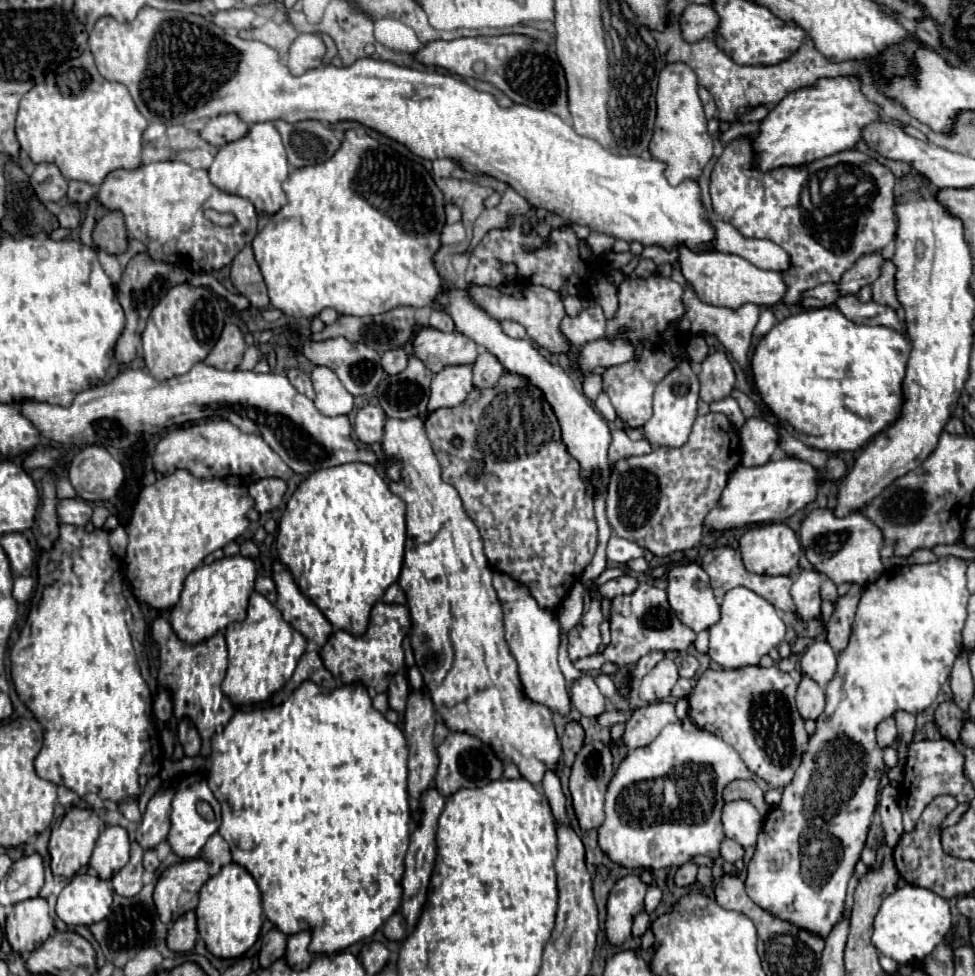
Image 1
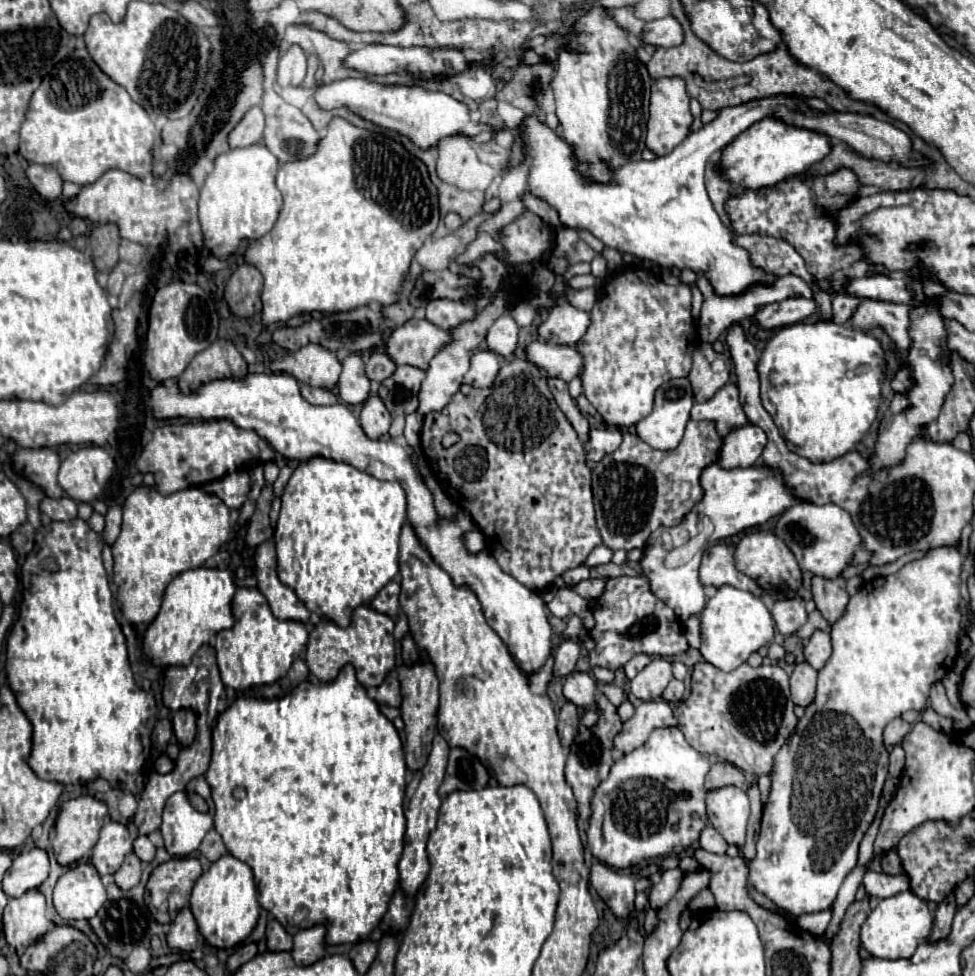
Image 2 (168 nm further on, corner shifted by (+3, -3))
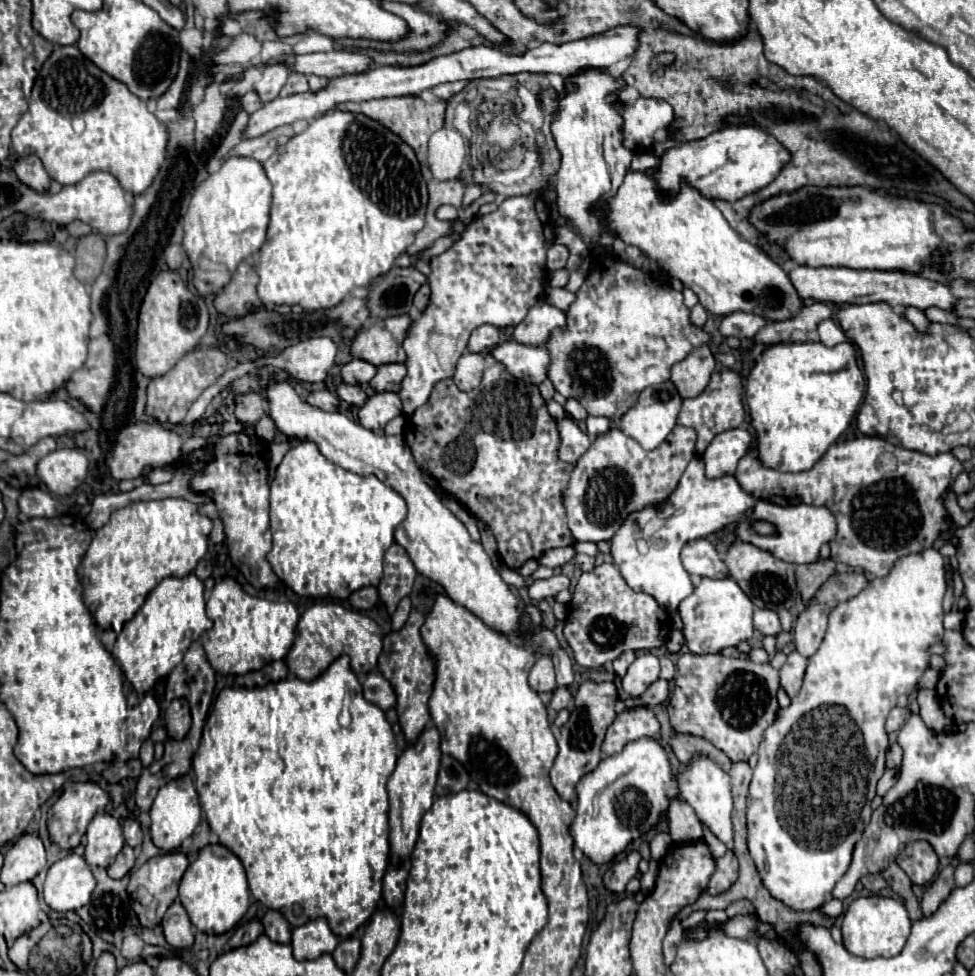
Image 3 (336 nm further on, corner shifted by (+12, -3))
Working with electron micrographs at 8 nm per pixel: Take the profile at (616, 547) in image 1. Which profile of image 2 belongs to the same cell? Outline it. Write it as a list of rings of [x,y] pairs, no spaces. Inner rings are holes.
[[[601,544],[601,546],[597,546],[597,548],[595,548],[595,550],[589,554],[589,558],[585,560],[585,566],[609,564],[609,562],[611,562],[611,558],[613,558],[613,550],[609,550],[609,546]]]

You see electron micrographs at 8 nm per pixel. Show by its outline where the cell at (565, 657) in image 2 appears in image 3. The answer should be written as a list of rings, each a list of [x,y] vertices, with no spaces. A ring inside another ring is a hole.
[[[540,656],[536,664],[530,670],[528,684],[536,692],[552,692],[556,688],[556,678],[554,678],[554,664],[550,656]]]

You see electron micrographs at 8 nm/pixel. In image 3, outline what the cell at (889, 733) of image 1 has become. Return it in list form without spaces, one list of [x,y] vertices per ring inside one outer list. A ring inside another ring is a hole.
[[[896,706],[896,708],[890,712],[890,716],[888,716],[888,720],[886,720],[886,732],[888,732],[888,734],[900,730],[900,726],[906,722],[906,710],[908,710],[908,708]]]

